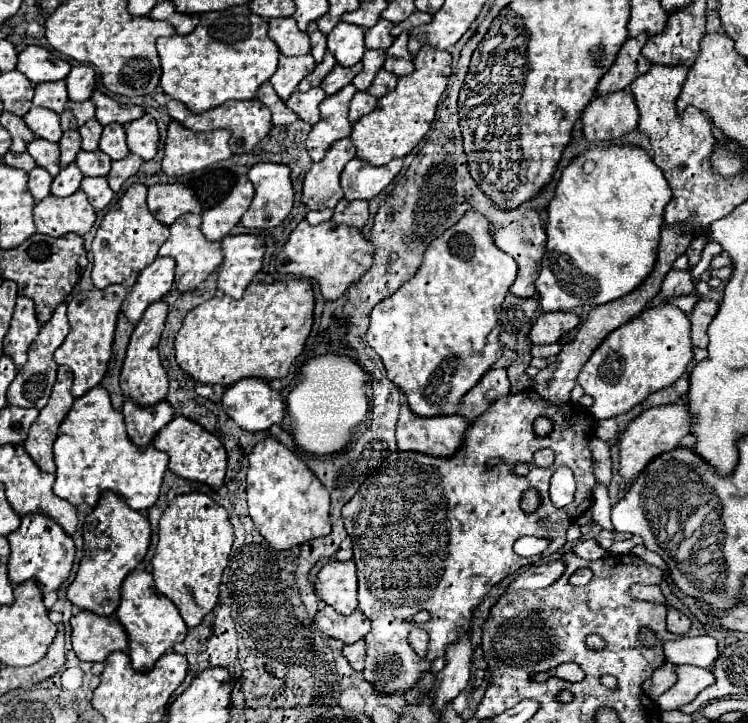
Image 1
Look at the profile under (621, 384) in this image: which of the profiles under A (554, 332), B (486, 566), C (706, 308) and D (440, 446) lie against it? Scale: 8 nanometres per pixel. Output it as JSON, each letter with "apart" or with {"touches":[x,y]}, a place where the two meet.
{"A":"apart","B":{"touches":[591,415]},"C":{"touches":[690,330]},"D":"apart"}

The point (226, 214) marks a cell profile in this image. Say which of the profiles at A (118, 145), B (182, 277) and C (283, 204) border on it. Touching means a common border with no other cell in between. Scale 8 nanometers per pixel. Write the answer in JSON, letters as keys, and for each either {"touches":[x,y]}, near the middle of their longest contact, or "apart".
{"A":"apart","B":{"touches":[204,234]},"C":{"touches":[253,195]}}

